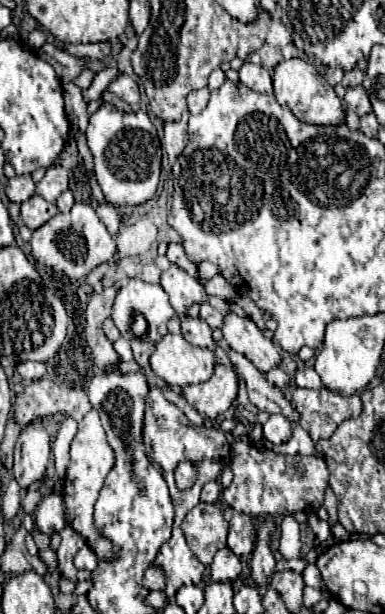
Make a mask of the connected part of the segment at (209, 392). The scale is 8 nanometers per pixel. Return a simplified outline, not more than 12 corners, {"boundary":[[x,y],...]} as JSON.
{"boundary":[[216,365],[214,375],[182,389],[204,417],[224,413],[238,391],[234,369]]}

